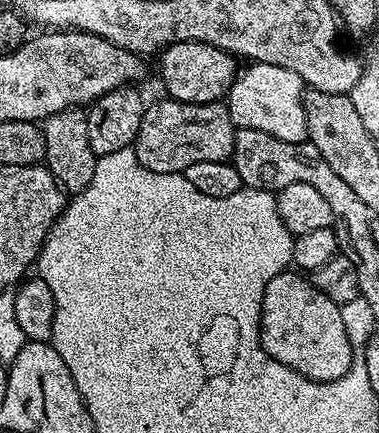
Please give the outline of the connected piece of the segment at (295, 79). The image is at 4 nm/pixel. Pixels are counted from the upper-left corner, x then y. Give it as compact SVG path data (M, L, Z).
M250 62L246 67L249 68L246 71L244 68L234 79L227 96L234 128L259 129L271 133L271 137L279 137L279 141L306 142L309 134L307 117L303 113L303 93L307 88L299 73L291 73L291 69L270 63Z

